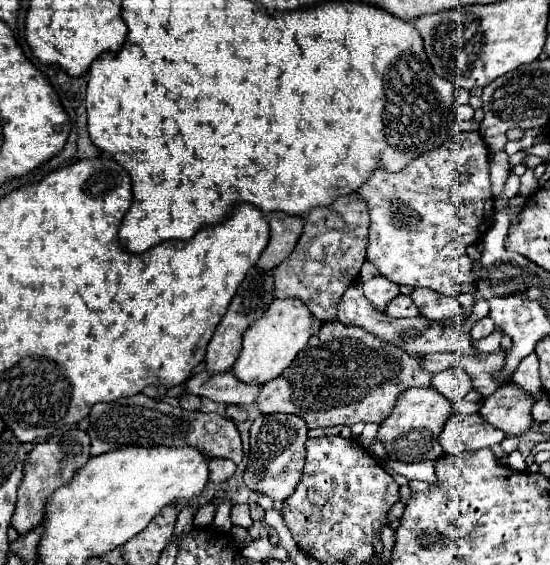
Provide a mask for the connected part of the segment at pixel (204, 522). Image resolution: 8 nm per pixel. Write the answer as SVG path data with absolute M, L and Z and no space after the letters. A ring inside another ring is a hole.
M207 502L207 504L203 504L203 506L197 510L193 524L195 524L195 526L201 526L201 528L209 526L209 524L213 522L213 518L215 518L215 512L217 512L217 506L215 506L213 502Z

